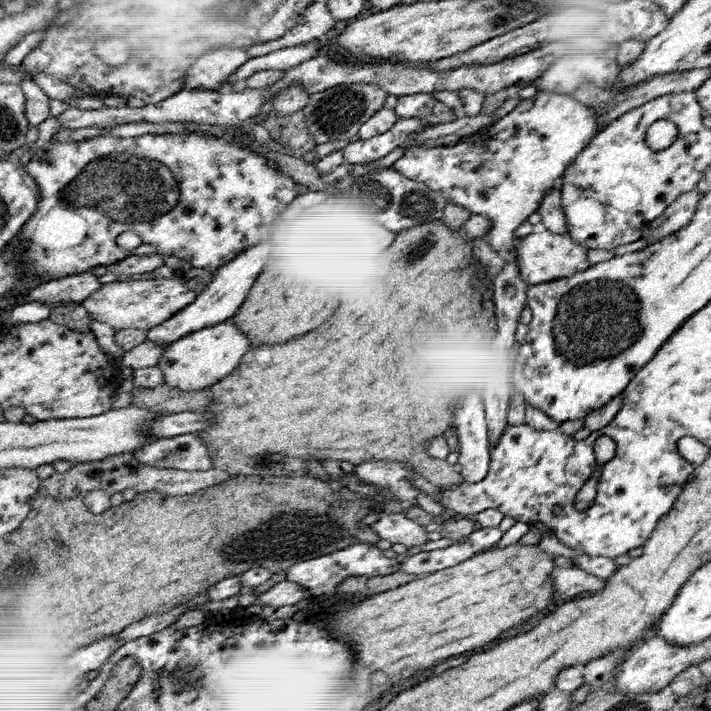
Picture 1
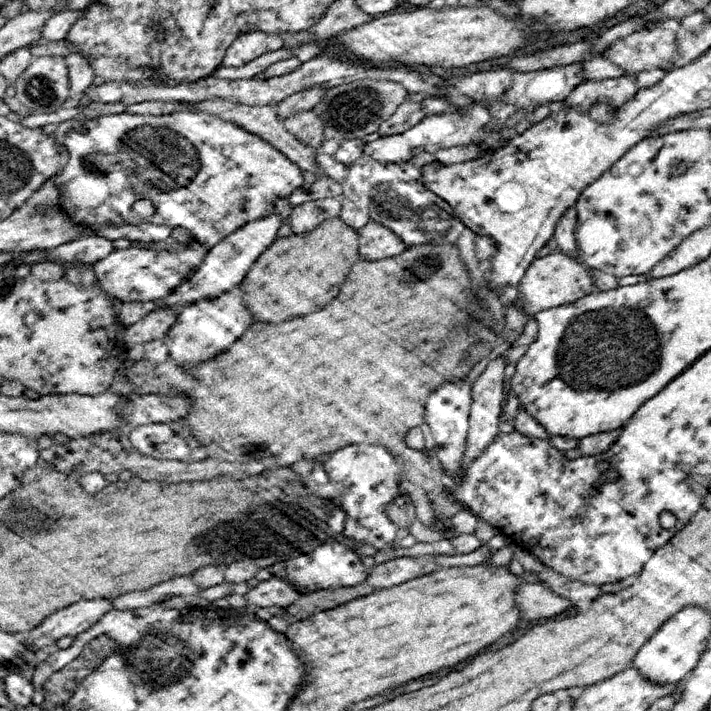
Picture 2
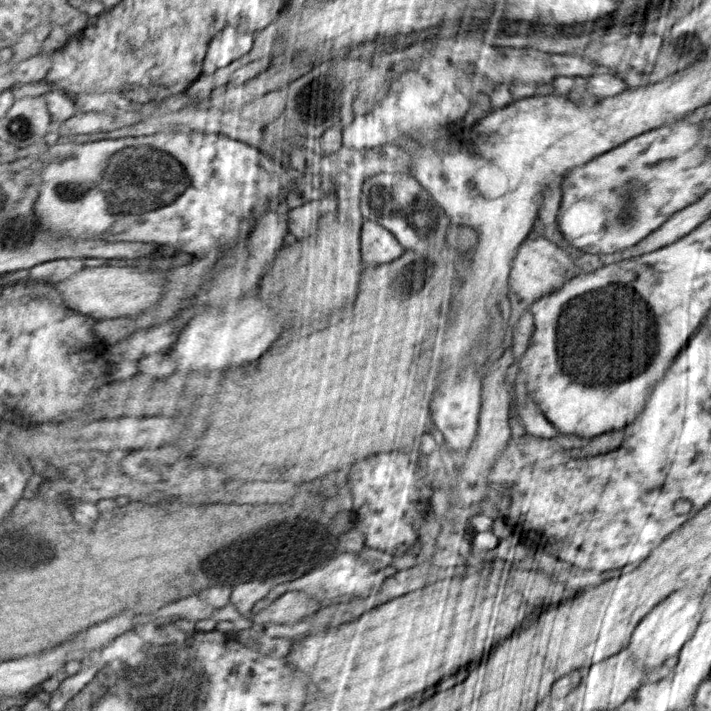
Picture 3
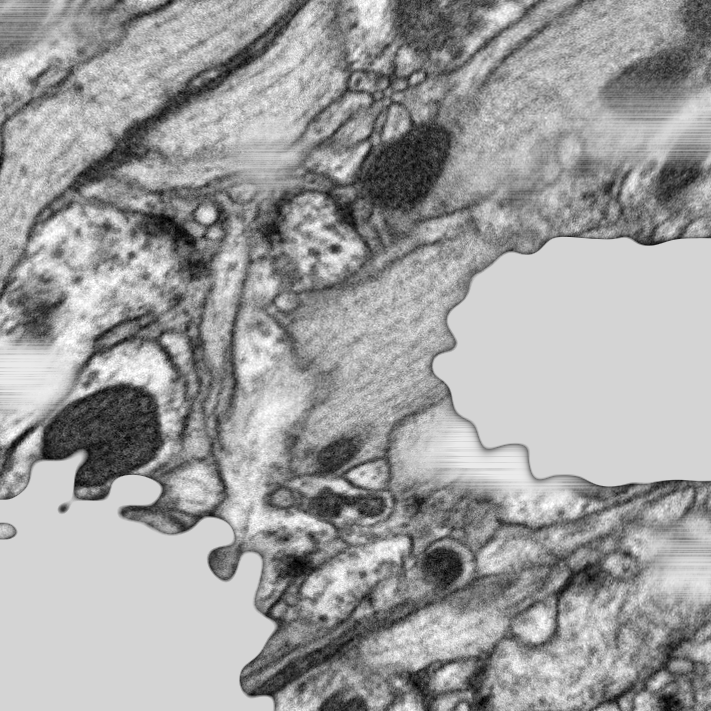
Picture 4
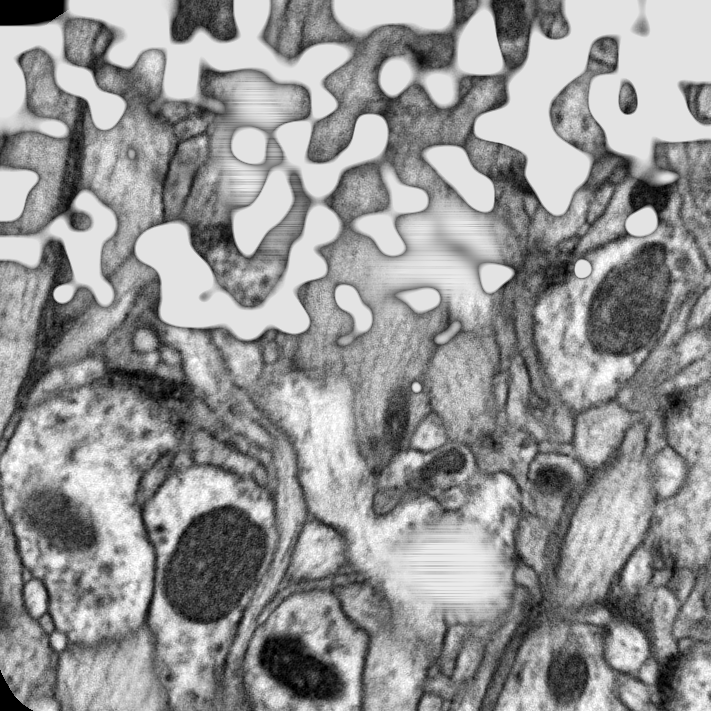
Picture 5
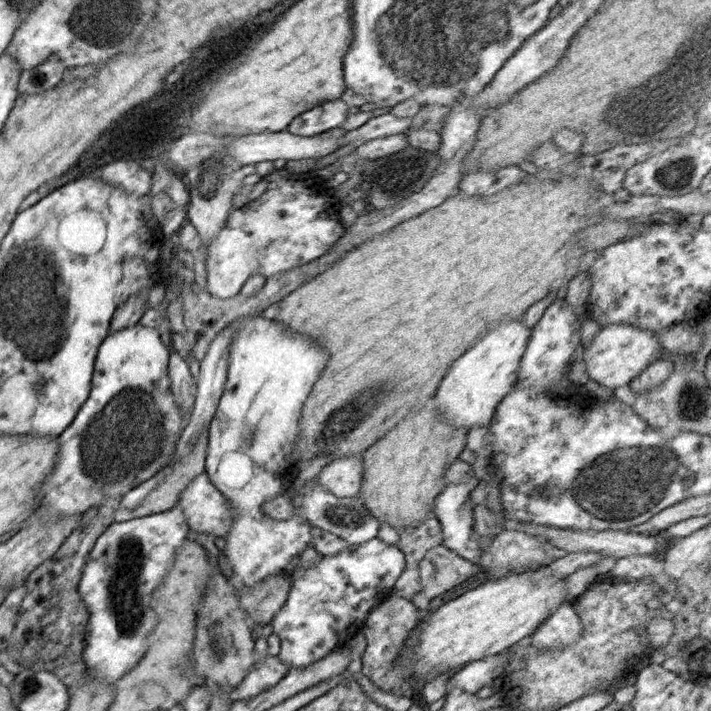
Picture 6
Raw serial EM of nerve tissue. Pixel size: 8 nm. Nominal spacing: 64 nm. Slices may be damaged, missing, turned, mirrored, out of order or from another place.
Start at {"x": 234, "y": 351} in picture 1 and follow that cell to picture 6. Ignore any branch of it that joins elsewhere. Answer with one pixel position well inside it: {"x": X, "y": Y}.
{"x": 468, "y": 395}

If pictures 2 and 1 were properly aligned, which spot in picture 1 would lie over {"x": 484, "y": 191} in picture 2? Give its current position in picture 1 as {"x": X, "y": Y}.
{"x": 464, "y": 174}

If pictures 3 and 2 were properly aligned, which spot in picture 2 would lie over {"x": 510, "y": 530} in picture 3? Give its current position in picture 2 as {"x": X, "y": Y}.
{"x": 493, "y": 533}

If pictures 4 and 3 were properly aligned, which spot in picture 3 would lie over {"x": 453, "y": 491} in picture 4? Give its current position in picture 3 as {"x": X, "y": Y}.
{"x": 299, "y": 193}

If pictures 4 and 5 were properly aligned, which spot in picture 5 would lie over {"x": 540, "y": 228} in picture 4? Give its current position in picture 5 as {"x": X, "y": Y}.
{"x": 419, "y": 125}

